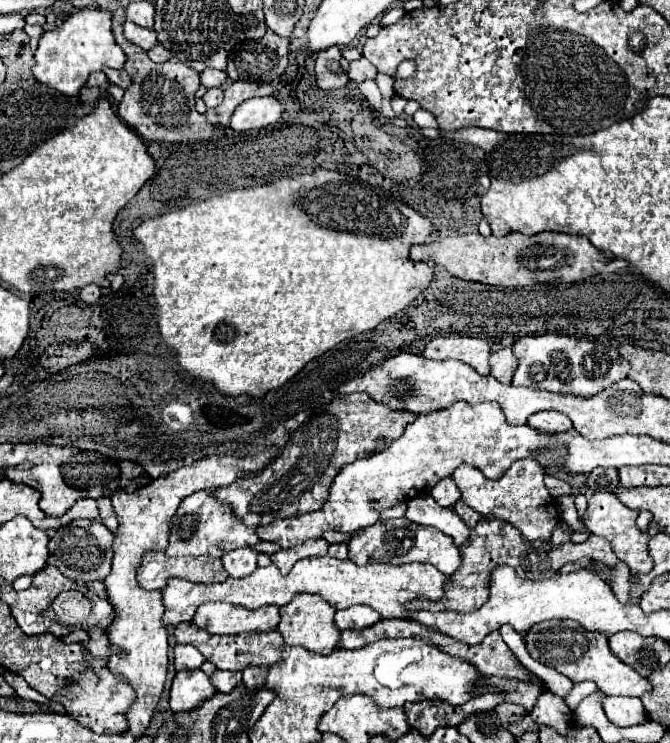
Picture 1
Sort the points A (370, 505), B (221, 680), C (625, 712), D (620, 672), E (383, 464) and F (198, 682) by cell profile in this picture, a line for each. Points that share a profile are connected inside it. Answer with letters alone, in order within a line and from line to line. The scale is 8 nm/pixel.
A E
B
C
D
F

